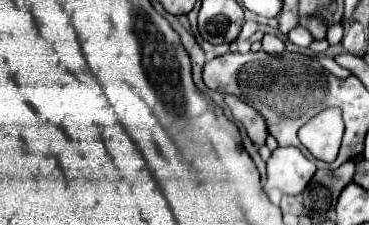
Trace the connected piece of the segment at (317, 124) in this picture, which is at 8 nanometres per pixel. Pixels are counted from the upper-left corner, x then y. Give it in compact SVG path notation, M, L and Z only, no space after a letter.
M327 107L299 129L301 143L315 159L335 161L343 137L343 119L339 107Z

